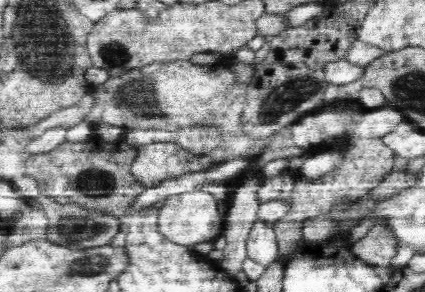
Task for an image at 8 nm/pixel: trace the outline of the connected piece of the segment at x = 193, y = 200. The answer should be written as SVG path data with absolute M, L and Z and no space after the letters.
M202 187L168 195L157 212L157 232L167 240L192 248L199 242L214 241L224 233L225 222L219 216L221 200Z

